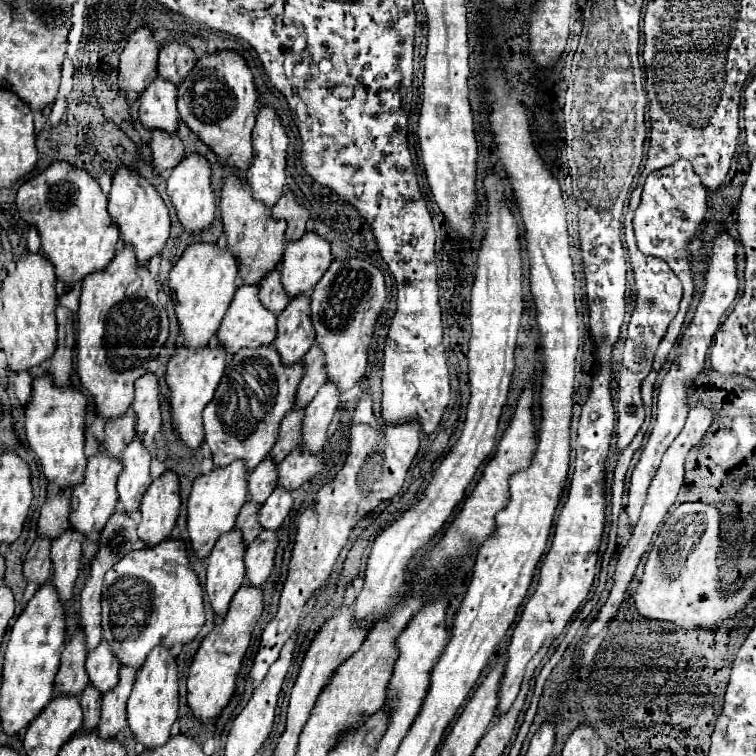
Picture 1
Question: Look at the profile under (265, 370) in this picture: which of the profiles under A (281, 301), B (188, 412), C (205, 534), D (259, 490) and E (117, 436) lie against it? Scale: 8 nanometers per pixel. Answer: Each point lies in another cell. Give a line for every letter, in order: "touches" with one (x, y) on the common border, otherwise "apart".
A: apart
B: touches (211, 399)
C: touches (233, 461)
D: touches (259, 463)
E: apart

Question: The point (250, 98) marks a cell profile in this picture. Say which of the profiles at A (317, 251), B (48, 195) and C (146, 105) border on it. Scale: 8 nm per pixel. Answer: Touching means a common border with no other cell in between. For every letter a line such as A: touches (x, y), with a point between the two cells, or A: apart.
A: apart
B: apart
C: touches (175, 104)

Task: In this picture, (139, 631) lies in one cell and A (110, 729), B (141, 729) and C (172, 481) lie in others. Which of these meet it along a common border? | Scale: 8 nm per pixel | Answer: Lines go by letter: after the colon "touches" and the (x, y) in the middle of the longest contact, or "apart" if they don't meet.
A: touches (129, 666)
B: touches (151, 651)
C: touches (157, 543)

